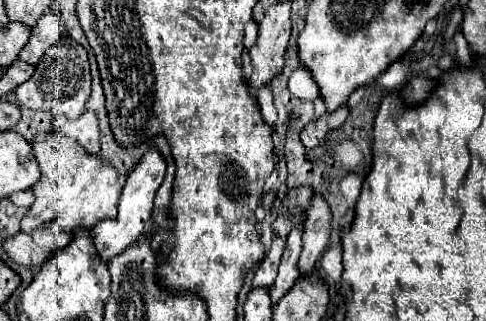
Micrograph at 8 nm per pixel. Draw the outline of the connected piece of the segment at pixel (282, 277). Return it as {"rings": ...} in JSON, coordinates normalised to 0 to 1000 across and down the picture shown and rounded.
{"rings":[[[623,692],[603,704],[599,729],[591,735],[591,773],[582,785],[582,804],[578,804],[578,822],[574,822],[574,854],[566,866],[566,885],[558,891],[558,928],[562,928],[562,947],[574,941],[582,928],[582,916],[595,910],[595,897],[607,885],[607,872],[615,866],[615,835],[611,835],[611,816],[615,816],[615,798],[619,798],[619,779],[623,779],[623,754],[619,754],[619,729],[623,729]]]}

